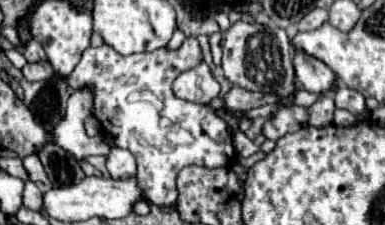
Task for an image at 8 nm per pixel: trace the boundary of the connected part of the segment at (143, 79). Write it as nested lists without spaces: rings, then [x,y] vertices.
[[[188,36],[178,50],[170,48],[160,48],[154,52],[144,52],[144,54],[130,54],[122,56],[108,44],[102,44],[98,48],[90,46],[82,52],[80,62],[68,76],[66,84],[72,90],[80,88],[90,88],[94,94],[94,116],[100,120],[104,126],[106,138],[110,136],[110,142],[130,150],[136,156],[138,164],[138,182],[146,194],[146,200],[156,204],[156,206],[172,206],[178,198],[176,192],[176,174],[190,164],[196,166],[232,166],[236,158],[236,150],[232,144],[232,132],[228,124],[214,112],[212,106],[208,104],[194,104],[182,98],[176,98],[172,92],[172,82],[174,78],[182,72],[188,70],[190,66],[196,66],[202,60],[202,50],[196,40],[196,36]]]

